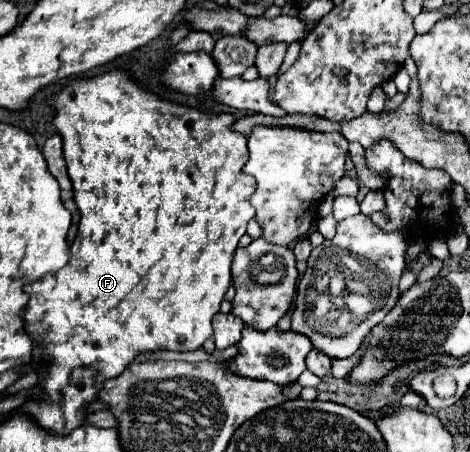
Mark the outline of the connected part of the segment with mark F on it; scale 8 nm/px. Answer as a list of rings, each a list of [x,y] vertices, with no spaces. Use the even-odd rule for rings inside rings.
[[[110,71],[108,75],[98,75],[91,78],[77,78],[68,83],[58,95],[50,97],[50,105],[56,109],[56,129],[64,139],[64,157],[68,165],[68,177],[74,187],[74,201],[80,209],[80,223],[78,235],[70,245],[72,257],[64,269],[48,273],[46,277],[26,285],[24,293],[28,293],[26,313],[22,313],[24,331],[32,337],[34,345],[40,345],[40,359],[38,359],[38,381],[36,387],[40,389],[40,397],[30,397],[18,411],[28,415],[40,427],[54,435],[68,435],[86,421],[86,407],[98,397],[106,379],[118,377],[140,353],[154,353],[160,349],[168,351],[196,351],[204,345],[206,339],[212,337],[212,317],[218,313],[220,303],[230,287],[232,275],[230,265],[234,251],[238,247],[238,239],[246,233],[248,221],[256,215],[250,197],[256,191],[256,181],[250,175],[244,175],[242,167],[248,161],[248,147],[246,137],[240,133],[230,131],[232,117],[230,115],[208,115],[198,109],[162,101],[160,97],[144,91],[138,87],[128,73],[124,71]]]

